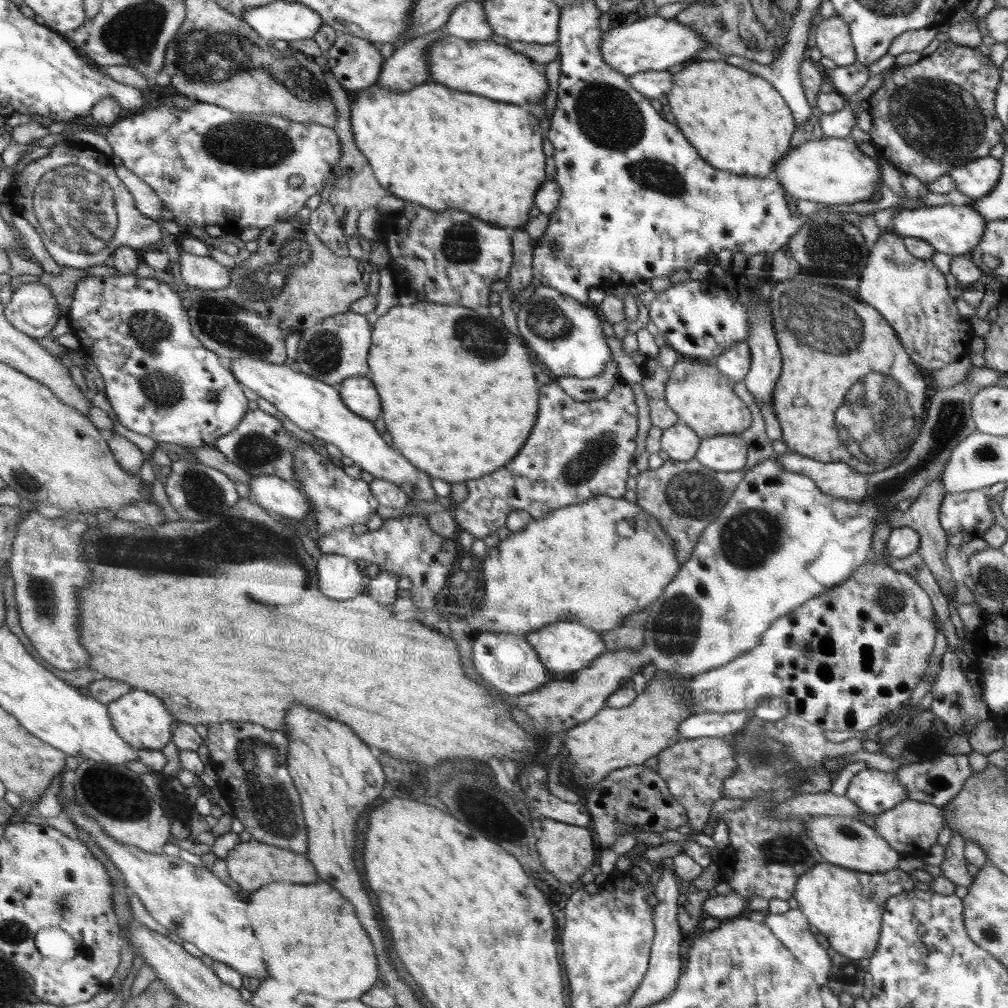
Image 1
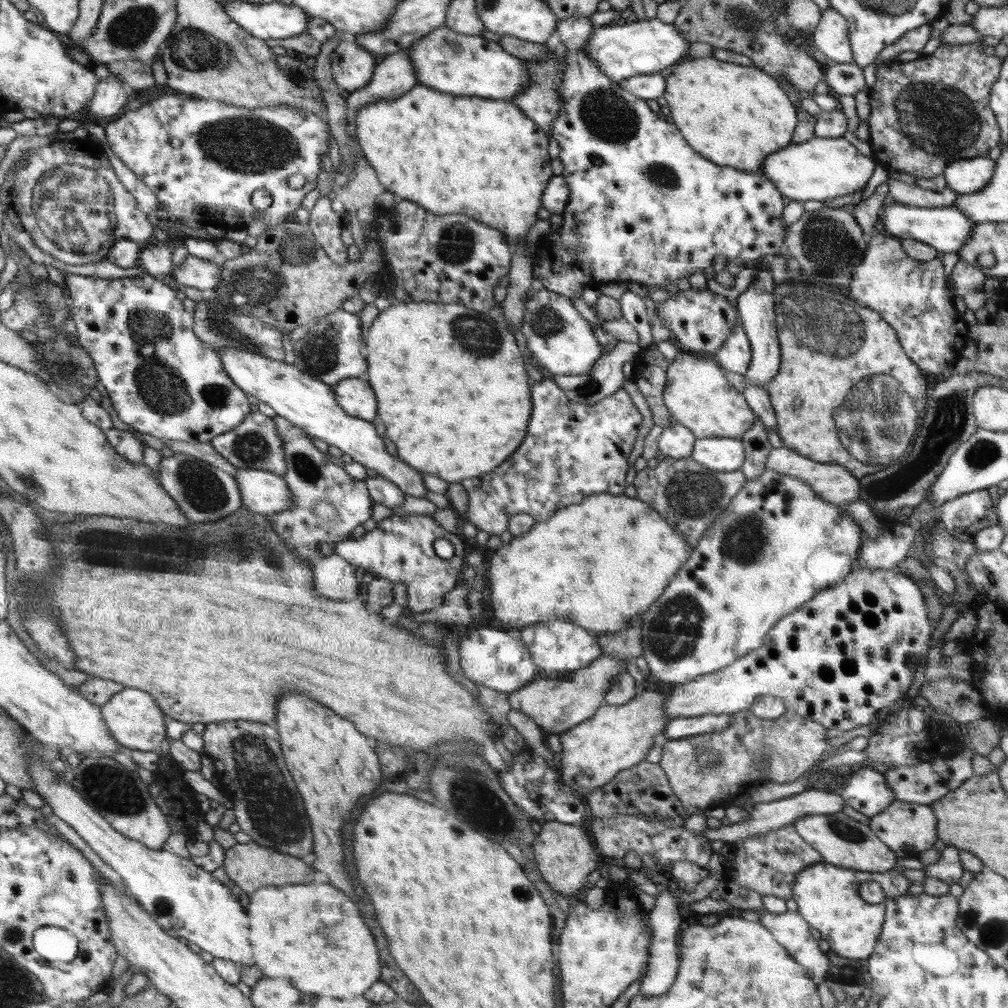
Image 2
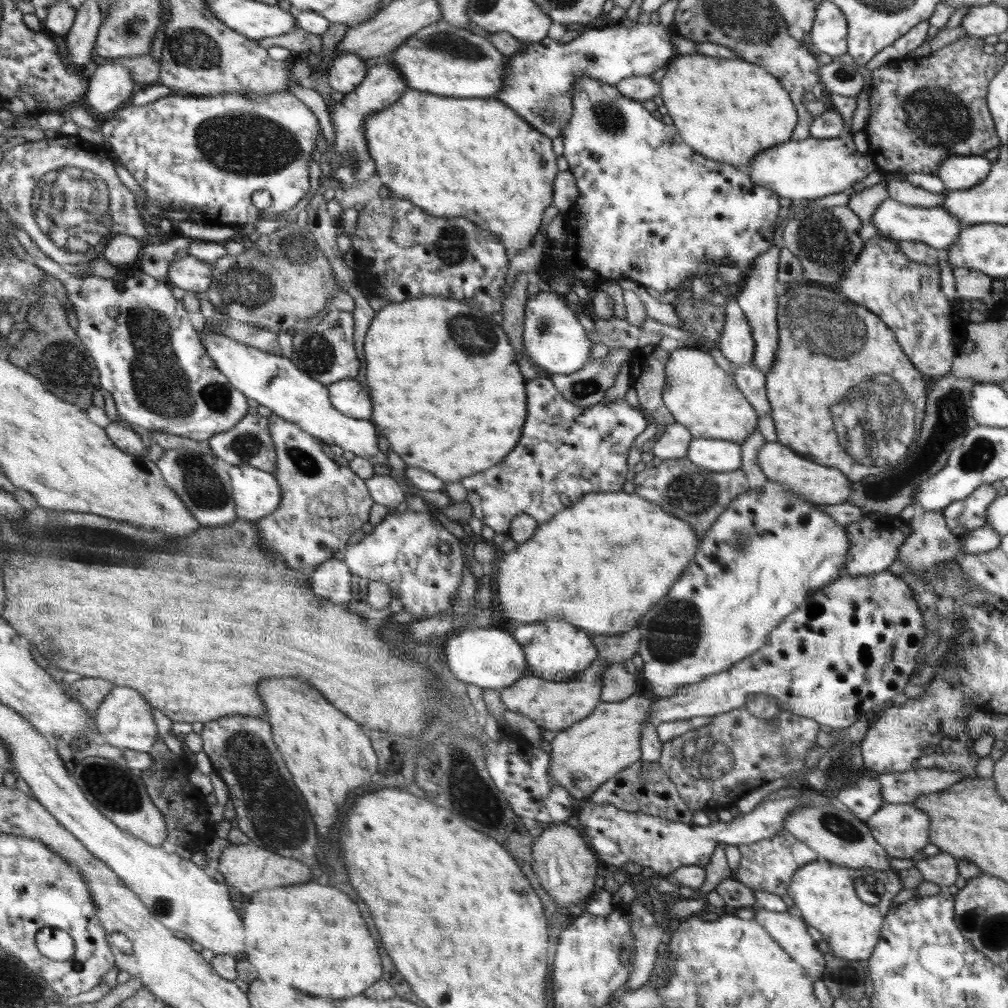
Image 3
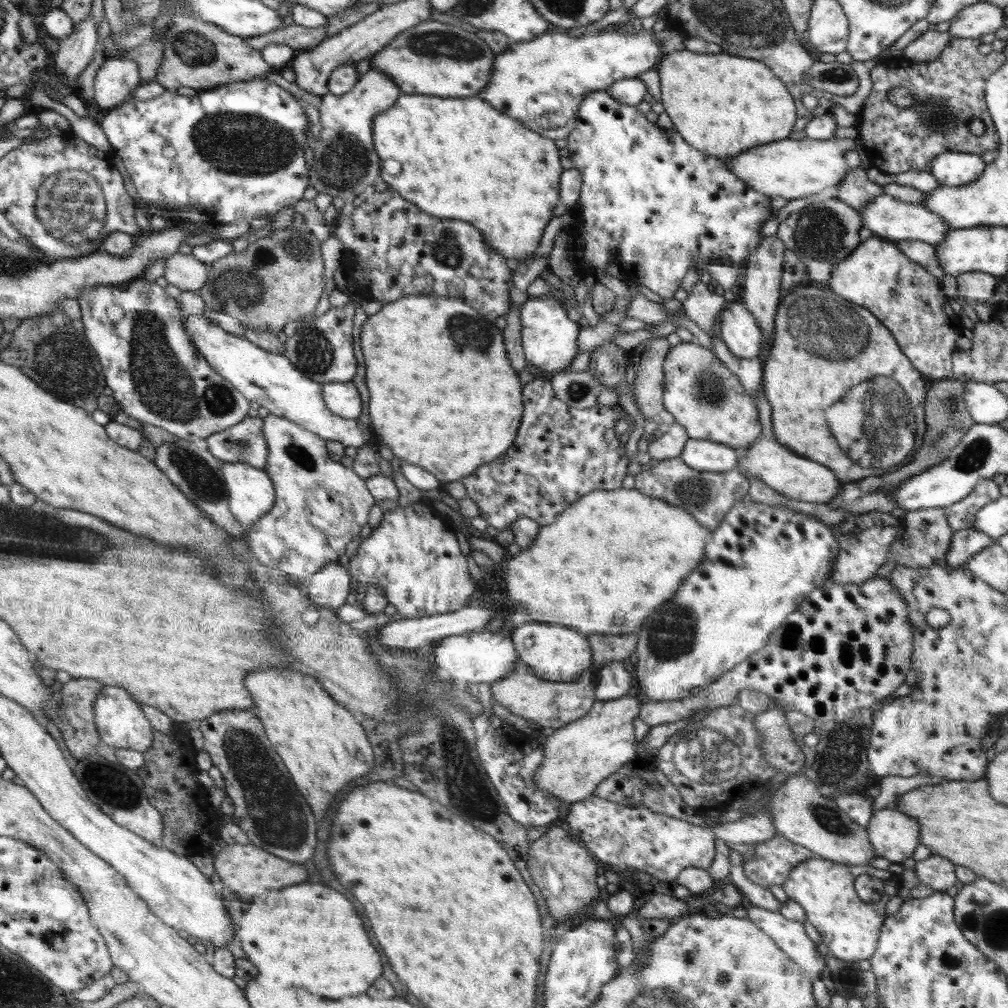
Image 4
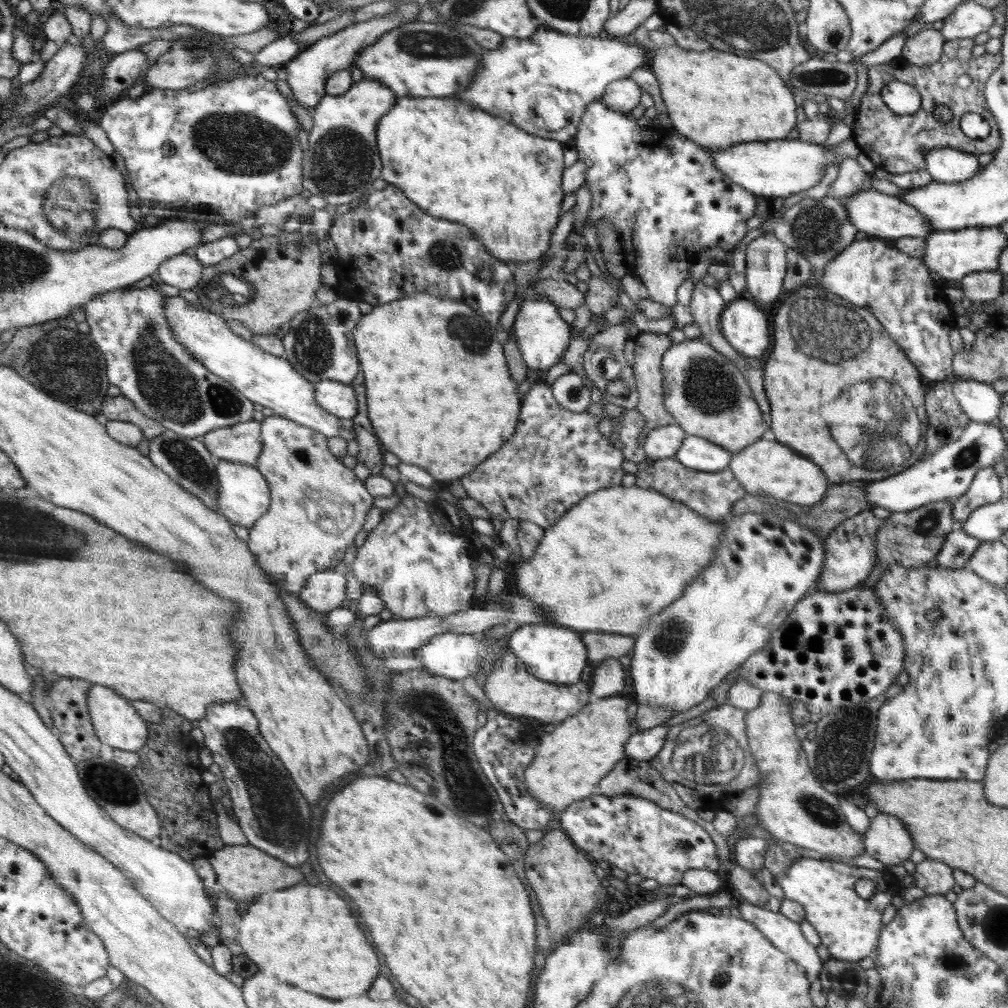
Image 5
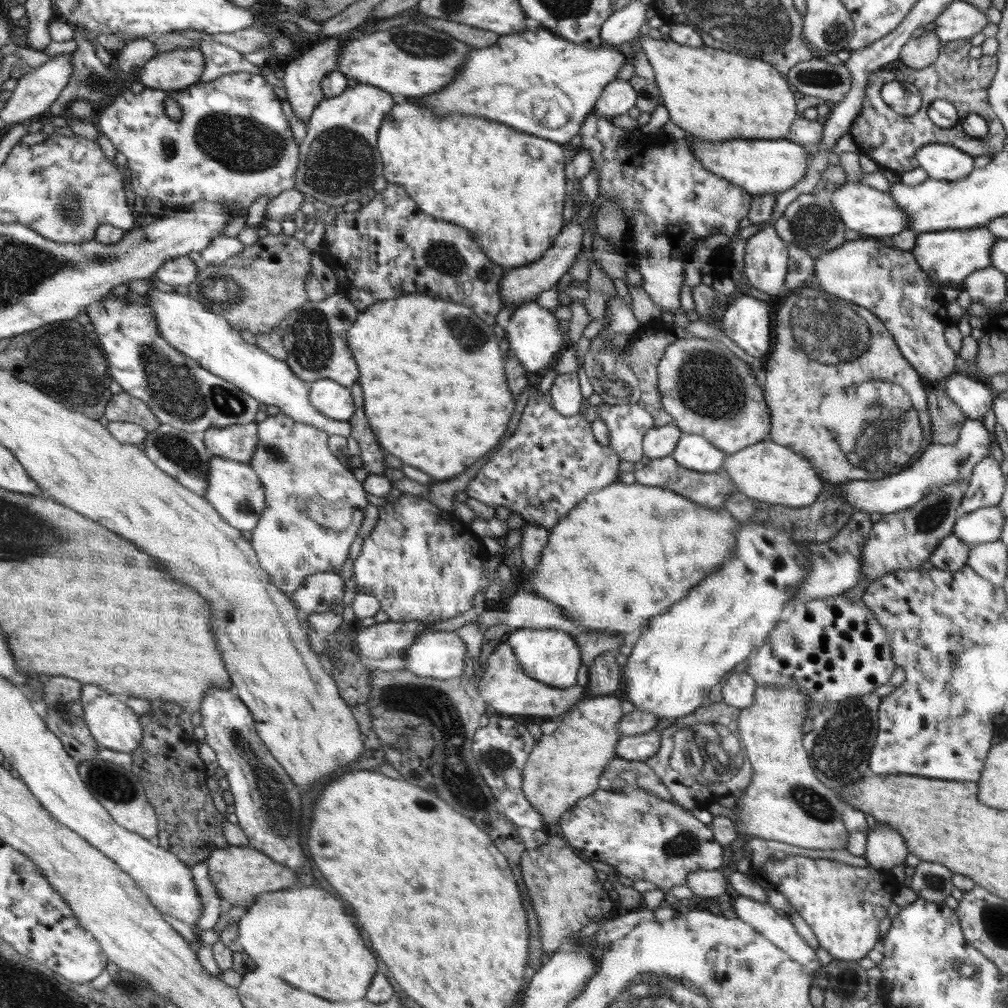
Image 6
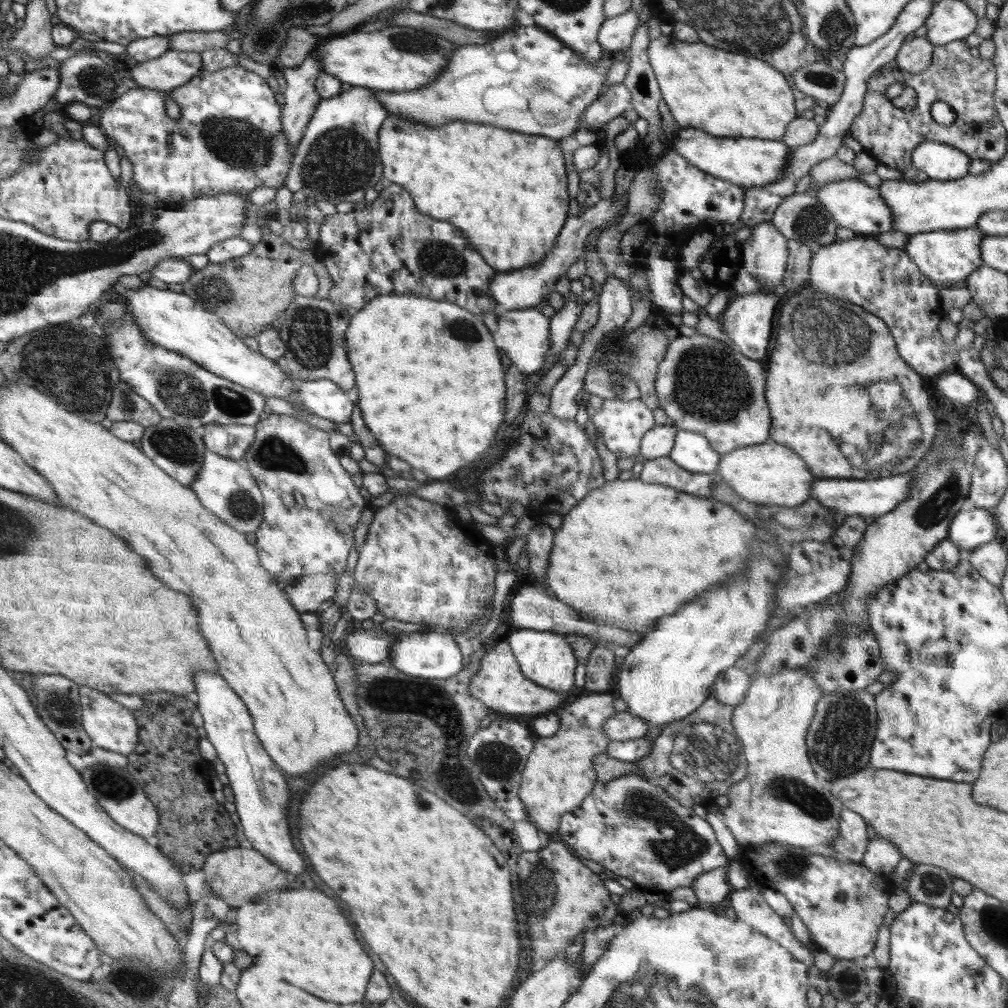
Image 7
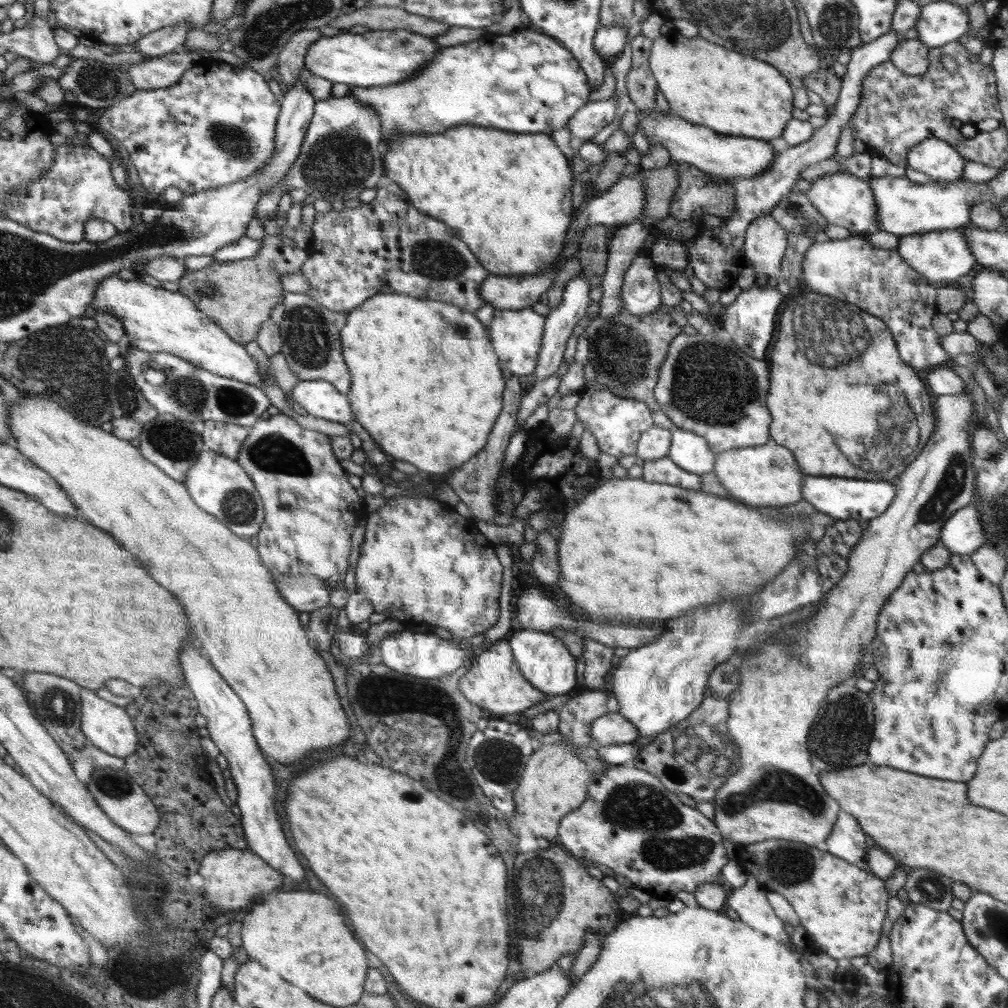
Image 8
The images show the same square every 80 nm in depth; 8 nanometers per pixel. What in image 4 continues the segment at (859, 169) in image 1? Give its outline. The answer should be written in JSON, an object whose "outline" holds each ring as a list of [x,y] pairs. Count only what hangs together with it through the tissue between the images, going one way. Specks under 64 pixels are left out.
{"outline":[[[809,138],[784,139],[749,148],[735,157],[726,158],[727,168],[750,186],[752,190],[769,197],[796,199],[814,197],[828,186],[838,186],[848,169],[864,169],[856,142],[851,138],[828,140],[810,140]]]}

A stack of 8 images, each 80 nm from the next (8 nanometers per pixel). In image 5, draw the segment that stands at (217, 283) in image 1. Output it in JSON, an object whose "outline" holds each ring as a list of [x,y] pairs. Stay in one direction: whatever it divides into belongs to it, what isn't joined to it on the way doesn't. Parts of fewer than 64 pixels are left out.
{"outline":[[[182,253],[164,261],[158,272],[159,283],[170,284],[180,290],[192,290],[200,282],[204,266],[196,257]]]}

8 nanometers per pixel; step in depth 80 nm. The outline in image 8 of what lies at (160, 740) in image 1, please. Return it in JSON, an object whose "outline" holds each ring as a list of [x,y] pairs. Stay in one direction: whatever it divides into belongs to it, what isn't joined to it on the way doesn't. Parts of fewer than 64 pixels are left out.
{"outline":[[[86,688],[82,690],[82,731],[87,744],[118,758],[131,756],[138,747],[137,732],[125,707],[112,704]]]}

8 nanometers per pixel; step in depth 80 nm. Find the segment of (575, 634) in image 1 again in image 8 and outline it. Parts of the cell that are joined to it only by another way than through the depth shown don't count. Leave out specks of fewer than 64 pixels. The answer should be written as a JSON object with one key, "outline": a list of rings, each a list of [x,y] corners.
{"outline":[[[515,627],[507,638],[512,645],[516,662],[519,663],[519,669],[524,678],[532,683],[532,686],[550,696],[569,693],[576,686],[576,676],[574,676],[576,660],[574,660],[574,655],[568,652],[563,641],[556,638],[551,632],[545,633],[534,629]]]}

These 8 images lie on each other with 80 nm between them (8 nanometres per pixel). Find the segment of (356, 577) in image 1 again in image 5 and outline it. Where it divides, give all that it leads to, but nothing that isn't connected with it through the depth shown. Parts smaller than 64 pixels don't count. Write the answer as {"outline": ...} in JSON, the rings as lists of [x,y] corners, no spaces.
{"outline":[[[343,568],[323,570],[313,574],[298,593],[300,600],[312,610],[330,612],[342,607],[346,594],[346,577]]]}

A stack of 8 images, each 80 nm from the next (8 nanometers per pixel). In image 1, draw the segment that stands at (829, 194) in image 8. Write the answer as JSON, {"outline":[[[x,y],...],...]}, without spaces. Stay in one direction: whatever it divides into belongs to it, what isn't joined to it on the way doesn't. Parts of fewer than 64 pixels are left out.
{"outline":[[[946,204],[916,209],[902,208],[892,218],[891,232],[902,237],[920,238],[931,244],[936,251],[946,254],[966,255],[979,242],[986,228],[986,219],[970,205]]]}

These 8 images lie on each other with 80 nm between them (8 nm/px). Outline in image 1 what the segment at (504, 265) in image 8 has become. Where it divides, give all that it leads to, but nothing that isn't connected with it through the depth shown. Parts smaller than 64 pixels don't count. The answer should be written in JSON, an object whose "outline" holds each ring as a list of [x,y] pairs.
{"outline":[[[428,82],[415,86],[412,90],[406,92],[395,92],[388,90],[387,87],[374,84],[368,88],[358,91],[356,100],[351,103],[351,130],[360,152],[367,158],[368,164],[373,168],[374,176],[382,188],[389,190],[398,198],[412,202],[412,204],[422,205],[433,211],[444,211],[444,200],[446,208],[458,208],[469,214],[476,214],[485,222],[493,223],[505,229],[524,228],[524,224],[530,220],[530,208],[535,204],[535,195],[546,182],[546,162],[545,152],[542,152],[542,130],[534,114],[526,112],[520,106],[497,101],[496,99],[486,98],[484,95],[470,94],[462,90],[454,90],[452,87],[444,86],[439,82]]]}

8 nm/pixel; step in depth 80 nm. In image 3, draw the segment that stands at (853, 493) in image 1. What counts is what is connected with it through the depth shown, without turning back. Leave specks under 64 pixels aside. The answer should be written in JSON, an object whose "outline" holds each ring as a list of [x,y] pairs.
{"outline":[[[778,441],[764,443],[764,446],[757,454],[758,467],[762,468],[762,473],[768,481],[780,483],[782,486],[790,486],[796,495],[804,496],[808,503],[818,504],[842,504],[846,503],[846,498],[850,496],[852,482],[848,476],[844,475],[838,467],[823,466],[815,463],[812,459],[807,459],[791,447],[784,446]]]}

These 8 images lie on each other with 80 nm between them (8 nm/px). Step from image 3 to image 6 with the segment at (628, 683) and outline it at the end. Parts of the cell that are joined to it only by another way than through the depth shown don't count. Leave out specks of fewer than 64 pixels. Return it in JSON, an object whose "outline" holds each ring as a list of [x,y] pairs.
{"outline":[[[612,651],[599,654],[588,667],[588,682],[586,691],[589,696],[610,695],[620,688],[623,682],[620,676],[620,666]]]}

